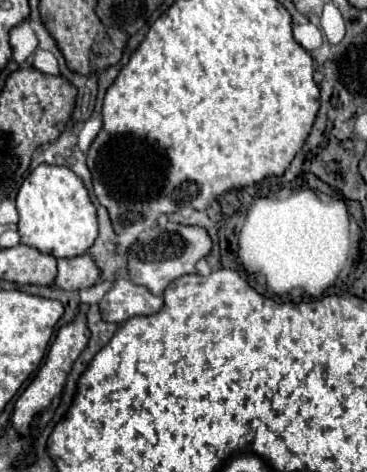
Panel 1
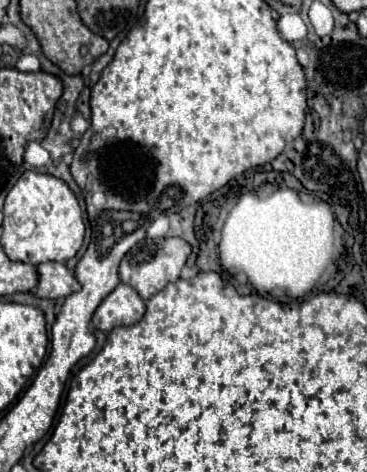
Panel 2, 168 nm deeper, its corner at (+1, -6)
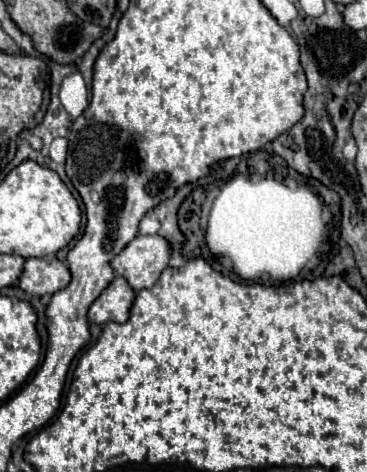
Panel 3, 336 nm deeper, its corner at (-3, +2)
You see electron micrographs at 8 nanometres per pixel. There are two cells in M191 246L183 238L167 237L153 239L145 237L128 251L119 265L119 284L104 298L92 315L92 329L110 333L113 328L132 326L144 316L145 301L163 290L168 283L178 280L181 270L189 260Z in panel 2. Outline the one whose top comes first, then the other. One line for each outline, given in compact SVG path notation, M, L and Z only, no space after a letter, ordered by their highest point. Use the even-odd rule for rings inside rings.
M145 237L128 251L119 265L118 275L123 284L129 284L142 300L149 300L163 290L168 283L178 280L181 270L189 260L191 246L183 238L167 237L153 239Z
M121 281L94 311L92 329L110 333L116 327L132 326L144 316L145 308L138 292Z

